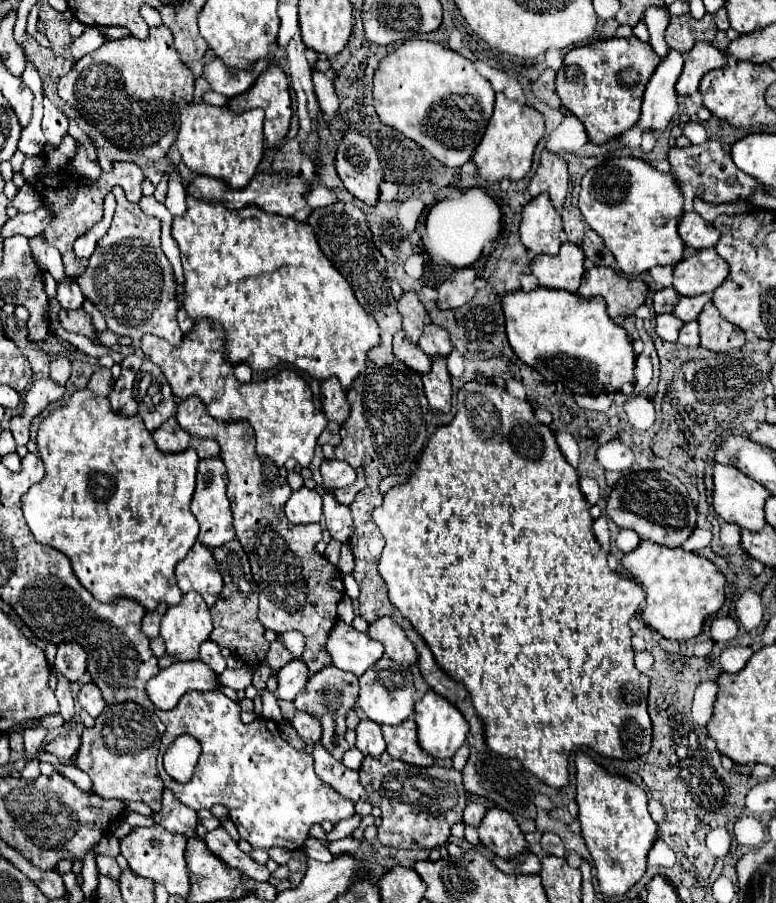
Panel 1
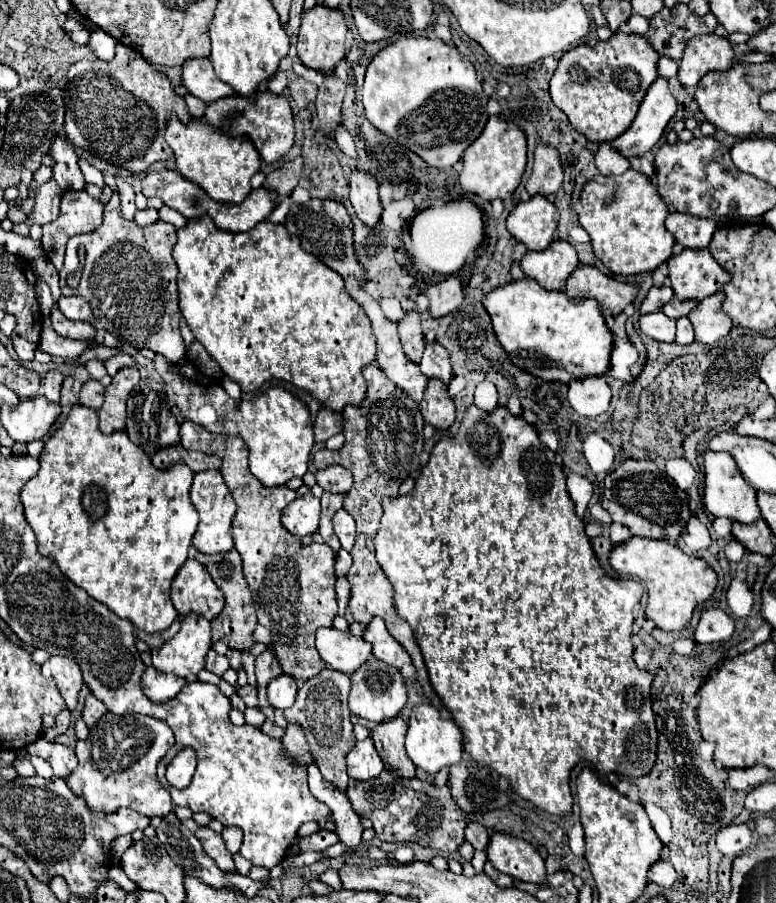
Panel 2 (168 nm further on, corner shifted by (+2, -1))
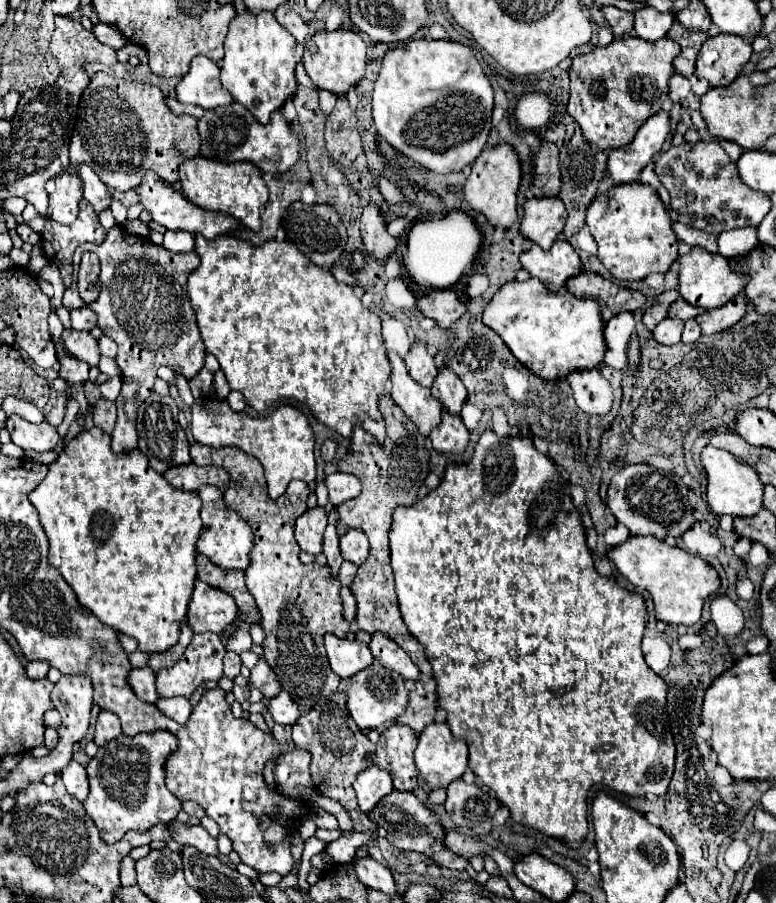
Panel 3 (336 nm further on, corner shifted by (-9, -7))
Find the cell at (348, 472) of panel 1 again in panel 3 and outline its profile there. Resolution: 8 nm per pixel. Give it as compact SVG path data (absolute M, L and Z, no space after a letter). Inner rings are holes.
M334 472L330 476L326 476L326 486L330 492L330 502L334 506L352 500L360 494L360 480L352 474L344 474L344 472Z

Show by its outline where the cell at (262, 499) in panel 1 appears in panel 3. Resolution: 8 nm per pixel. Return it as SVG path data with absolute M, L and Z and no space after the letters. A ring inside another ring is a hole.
M192 442L190 456L194 464L218 464L232 476L224 502L228 508L234 508L242 518L246 518L254 532L246 586L256 598L256 606L262 614L262 628L266 632L266 642L262 646L264 658L278 674L282 688L290 692L302 708L312 708L318 700L324 700L330 692L338 690L342 680L328 664L322 638L326 632L346 636L350 632L350 624L342 614L342 586L338 576L332 574L332 568L306 566L298 558L300 546L294 540L294 522L306 510L310 488L306 482L292 480L282 498L270 500L260 460L240 452L240 448L212 450L200 442Z

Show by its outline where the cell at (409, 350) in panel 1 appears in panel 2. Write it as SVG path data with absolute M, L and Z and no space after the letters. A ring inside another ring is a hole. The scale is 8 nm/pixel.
M347 276L347 278L345 278L345 290L361 304L361 308L365 310L369 320L371 320L371 328L373 334L375 334L375 338L377 338L377 366L379 366L379 368L387 374L387 378L389 378L397 388L401 388L409 398L413 398L415 402L421 402L421 400L423 400L425 386L427 386L427 378L425 378L425 374L421 374L419 366L413 366L413 362L409 362L409 360L403 356L397 324L393 324L393 322L384 316L379 302L377 302L375 298L367 296L367 293L363 292L363 290L357 286L357 278L355 278L355 276Z

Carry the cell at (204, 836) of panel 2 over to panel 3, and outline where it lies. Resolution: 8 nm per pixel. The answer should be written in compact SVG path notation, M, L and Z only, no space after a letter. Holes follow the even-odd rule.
M170 822L168 824L172 838L178 844L188 844L194 846L196 850L210 854L210 856L218 856L218 840L214 836L210 836L202 826L192 826L192 824L180 824L180 822Z

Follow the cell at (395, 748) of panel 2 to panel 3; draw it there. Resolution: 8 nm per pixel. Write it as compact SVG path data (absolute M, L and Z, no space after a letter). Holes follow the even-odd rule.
M392 724L380 734L374 764L388 770L396 790L414 790L418 772L414 766L414 748L418 736L410 726Z

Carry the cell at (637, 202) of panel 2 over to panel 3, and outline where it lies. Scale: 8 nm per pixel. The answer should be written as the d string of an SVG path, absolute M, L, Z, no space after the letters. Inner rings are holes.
M630 182L630 184L612 186L602 198L596 198L590 204L586 212L586 224L598 244L600 262L618 280L644 280L652 272L668 272L672 262L678 258L678 238L672 230L672 220L668 216L668 210L660 200L658 192L648 184Z

